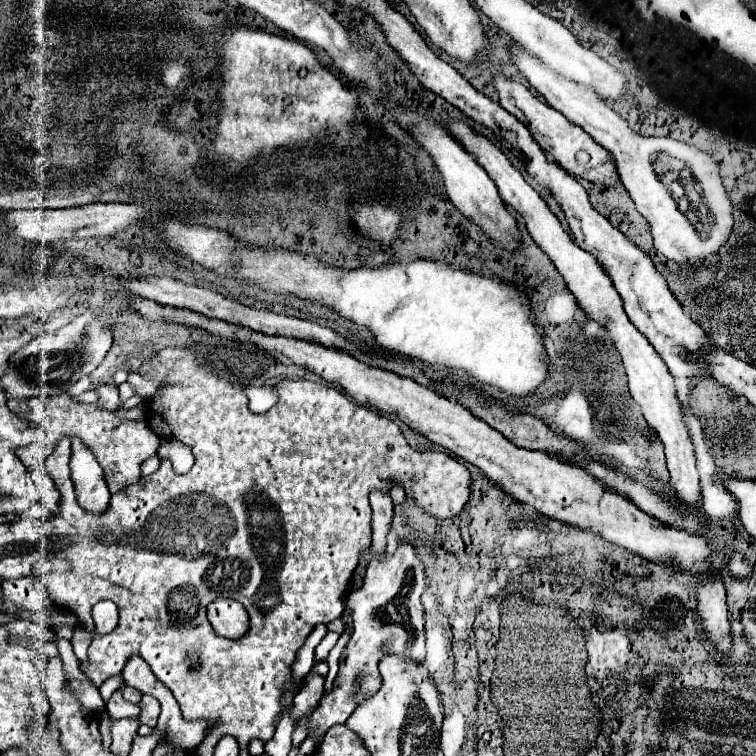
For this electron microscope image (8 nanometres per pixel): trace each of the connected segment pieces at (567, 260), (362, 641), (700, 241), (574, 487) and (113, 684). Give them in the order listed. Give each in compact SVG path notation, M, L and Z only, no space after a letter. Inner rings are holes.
M448 117L446 123L448 123L450 133L454 137L458 137L460 143L464 145L464 149L470 155L474 155L476 161L486 169L490 179L496 183L504 203L512 205L524 217L530 237L552 259L552 263L556 265L564 283L574 293L576 301L580 303L582 311L592 321L598 321L612 335L612 343L616 345L616 349L622 357L622 365L628 375L630 395L634 397L636 403L640 403L646 423L658 433L660 441L664 443L666 463L668 463L668 471L670 471L670 483L676 491L678 503L680 503L680 507L698 511L698 505L702 503L702 493L700 493L700 483L698 483L700 477L698 477L698 467L696 467L694 445L688 437L686 423L682 421L682 409L680 409L680 403L676 397L674 377L670 375L666 363L660 359L660 355L648 343L648 339L630 323L628 315L622 309L622 299L620 299L618 291L612 287L610 277L604 273L604 269L600 267L596 257L586 253L584 249L580 249L574 243L574 239L562 229L562 223L558 221L558 217L548 209L548 205L542 201L542 197L524 181L522 173L512 167L512 163L506 159L506 155L494 143L490 143L486 137L478 135L472 127L468 127L464 121Z
M400 545L398 551L390 555L390 559L370 563L364 585L358 591L352 591L346 601L346 607L354 617L354 633L346 651L340 657L342 665L334 681L332 693L328 693L320 701L320 707L316 707L316 711L308 719L308 737L312 737L316 745L320 745L328 727L336 723L346 723L346 719L360 705L360 701L372 697L380 689L382 677L378 671L378 661L382 657L400 655L416 663L424 661L424 589L424 565L410 545Z
M516 41L508 43L508 49L512 53L512 61L530 81L530 85L544 95L546 103L588 131L588 135L598 145L616 157L626 191L636 203L638 213L650 223L656 251L660 251L670 261L688 267L706 261L726 245L734 225L734 205L722 185L720 169L712 155L670 137L644 137L634 133L628 123L608 105L604 105L604 101L600 101L590 89L564 79L542 59L522 49ZM672 167L678 167L678 179L674 181L676 187L670 187L664 181Z
M124 295L128 301L130 309L140 313L148 321L168 321L168 323L178 323L188 329L200 329L206 331L214 337L226 339L226 341L238 341L238 343L252 343L258 349L270 353L276 361L284 365L298 365L306 367L308 371L316 373L328 383L336 383L342 387L350 397L354 397L362 405L370 405L372 409L392 413L400 421L404 421L412 431L424 435L428 441L442 445L444 449L460 455L468 463L480 467L484 475L500 487L516 497L522 503L528 503L536 507L536 511L544 513L546 517L570 523L570 525L580 525L580 527L590 527L610 543L616 543L620 547L626 547L630 551L636 551L638 555L652 559L652 561L672 561L678 563L682 569L690 569L698 575L708 575L710 573L710 561L716 555L728 557L730 573L734 577L750 577L752 567L746 563L746 559L732 549L726 549L722 545L716 545L714 541L688 535L686 531L676 531L668 525L662 525L660 519L640 511L632 501L624 499L622 495L610 493L598 485L598 481L582 471L580 467L560 463L556 457L550 457L540 451L530 451L516 447L512 441L508 441L500 431L492 429L488 423L482 419L474 417L468 409L464 409L460 403L450 403L448 399L440 397L438 393L430 391L424 385L418 385L410 377L400 377L398 373L392 373L388 369L372 367L364 361L358 361L344 349L336 347L324 347L314 341L304 341L304 339L294 339L294 337L280 337L280 335L264 335L254 329L246 329L244 325L232 325L228 321L220 319L210 319L204 317L196 311L190 309L178 309L178 307L166 307L160 303L154 303L150 299L142 299L136 295Z
M122 675L110 677L106 683L102 683L102 687L100 687L100 695L102 695L102 699L104 699L104 701L108 701L108 699L112 697L112 693L114 693L114 691L116 691L120 685L124 685Z

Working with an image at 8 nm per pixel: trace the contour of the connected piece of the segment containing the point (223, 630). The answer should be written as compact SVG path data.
M216 599L208 605L208 619L214 631L228 639L240 639L248 631L248 615L238 601Z

